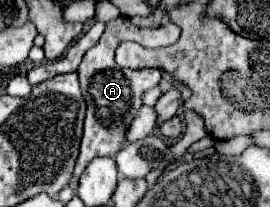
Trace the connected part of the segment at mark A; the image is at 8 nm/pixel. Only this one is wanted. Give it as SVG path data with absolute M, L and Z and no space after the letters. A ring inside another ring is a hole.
M117 17L107 23L105 33L101 35L99 43L91 47L77 73L79 73L79 85L83 99L87 103L87 115L85 115L85 127L83 127L83 139L81 139L81 153L75 163L73 179L71 179L71 189L75 191L77 179L83 173L83 169L95 159L95 157L113 157L123 145L125 145L125 135L135 119L137 111L143 107L143 93L157 87L161 81L161 71L159 69L121 69L117 67L113 55L115 49L121 41L139 41L139 45L147 49L157 49L157 47L167 47L173 45L179 39L179 27L175 23L161 25L157 29L145 29L133 25L127 17Z

